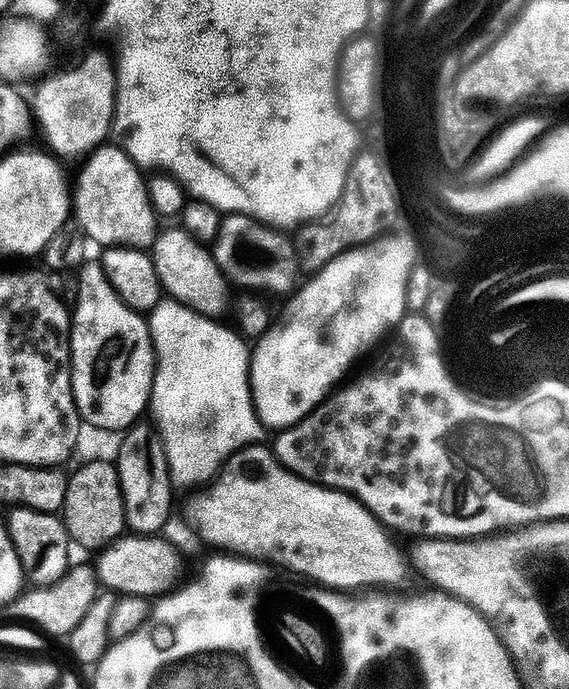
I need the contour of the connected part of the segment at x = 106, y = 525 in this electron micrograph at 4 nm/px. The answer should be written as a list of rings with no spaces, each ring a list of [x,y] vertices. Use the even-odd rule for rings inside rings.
[[[96,460],[93,464],[78,469],[76,473],[71,473],[62,519],[73,541],[84,539],[95,550],[103,550],[125,535],[128,523],[115,463],[103,464]]]

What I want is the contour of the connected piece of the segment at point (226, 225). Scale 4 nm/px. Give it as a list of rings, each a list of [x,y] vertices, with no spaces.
[[[228,214],[221,219],[214,255],[225,278],[233,285],[241,284],[242,287],[253,288],[256,292],[273,292],[276,296],[291,297],[301,283],[302,256],[293,237],[291,240],[288,236],[291,235],[269,228],[248,216]]]

